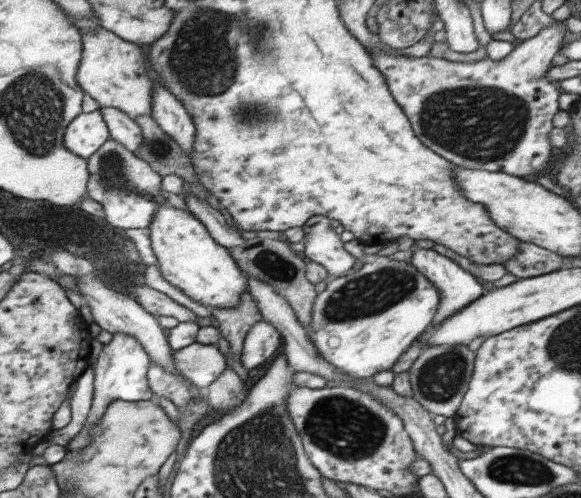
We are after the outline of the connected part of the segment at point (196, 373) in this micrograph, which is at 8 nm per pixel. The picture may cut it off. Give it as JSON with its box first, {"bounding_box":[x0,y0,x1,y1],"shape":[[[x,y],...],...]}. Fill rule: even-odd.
{"bounding_box":[173,342,229,390],"shape":[[[194,342],[179,350],[173,350],[173,360],[175,363],[175,371],[188,379],[194,387],[206,390],[213,381],[229,366],[226,364],[226,357],[216,344],[203,344]]]}

